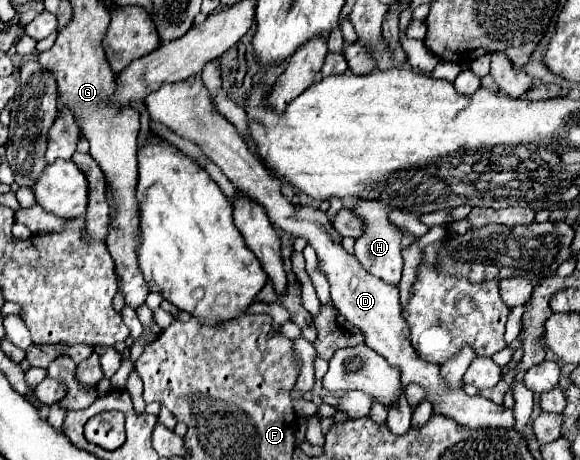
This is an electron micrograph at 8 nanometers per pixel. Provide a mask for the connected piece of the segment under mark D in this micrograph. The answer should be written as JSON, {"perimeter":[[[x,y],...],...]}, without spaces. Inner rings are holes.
{"perimeter":[[[199,74],[191,76],[189,81],[163,84],[159,90],[155,90],[155,94],[149,94],[145,98],[145,104],[151,120],[165,124],[175,134],[195,142],[223,170],[223,174],[235,184],[235,188],[243,190],[247,196],[251,196],[251,200],[261,204],[267,210],[271,224],[293,236],[303,236],[307,240],[319,256],[319,270],[327,276],[331,284],[333,306],[351,326],[357,326],[363,332],[365,344],[369,348],[379,352],[393,368],[399,368],[403,386],[407,384],[423,386],[427,392],[427,400],[433,404],[435,414],[449,416],[461,426],[515,430],[515,416],[509,408],[499,406],[483,396],[467,396],[463,388],[447,388],[447,380],[443,380],[439,366],[419,360],[419,354],[411,348],[411,332],[401,314],[397,286],[391,286],[365,272],[361,264],[355,260],[355,256],[351,256],[341,248],[339,232],[335,232],[335,228],[327,230],[325,212],[313,206],[297,208],[281,194],[279,180],[275,178],[275,174],[271,174],[271,170],[261,160],[251,156],[243,138],[237,134],[235,126],[223,116],[211,112],[209,90],[203,86]]]}

